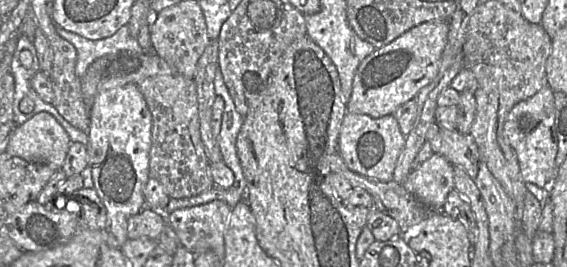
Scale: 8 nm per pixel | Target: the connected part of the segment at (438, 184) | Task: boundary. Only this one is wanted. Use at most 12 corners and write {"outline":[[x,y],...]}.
{"outline":[[433,153],[402,185],[441,211],[454,189],[454,166]]}

